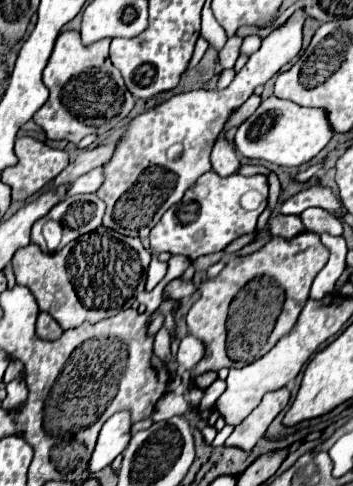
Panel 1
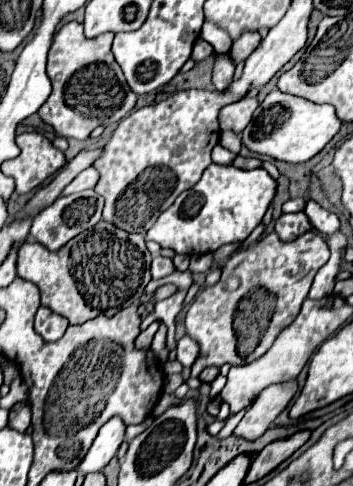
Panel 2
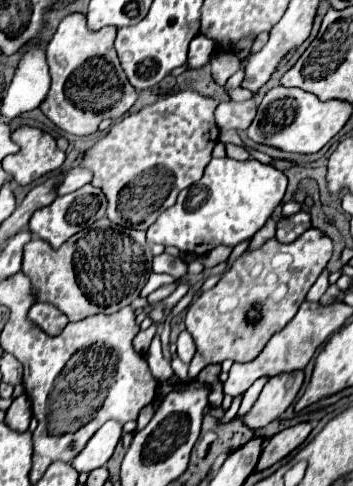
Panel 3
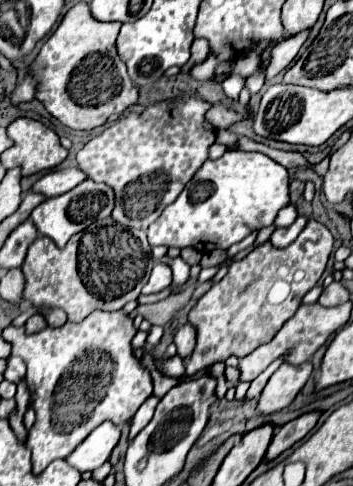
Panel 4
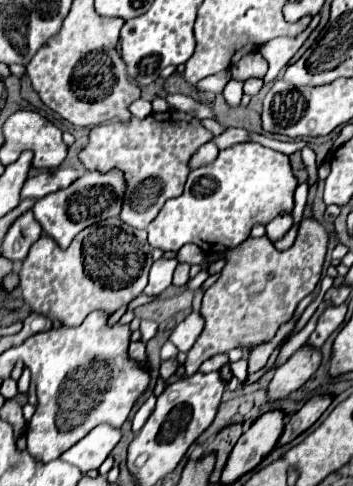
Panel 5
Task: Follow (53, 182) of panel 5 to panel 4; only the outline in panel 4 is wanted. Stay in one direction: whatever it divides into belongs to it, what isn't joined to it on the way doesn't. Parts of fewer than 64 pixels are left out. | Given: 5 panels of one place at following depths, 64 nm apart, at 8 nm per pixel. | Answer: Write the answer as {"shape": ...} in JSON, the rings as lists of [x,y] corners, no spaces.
{"shape":[[[64,168],[64,170],[52,170],[38,178],[30,192],[38,192],[44,196],[58,196],[68,190],[72,190],[76,184],[80,184],[86,178],[86,174],[80,168]]]}

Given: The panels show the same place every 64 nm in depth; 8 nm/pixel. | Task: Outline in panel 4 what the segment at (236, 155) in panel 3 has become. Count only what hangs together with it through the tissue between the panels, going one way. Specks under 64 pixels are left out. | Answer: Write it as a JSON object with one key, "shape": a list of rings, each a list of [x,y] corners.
{"shape":[[[216,129],[215,130],[215,141],[223,144],[228,149],[238,149],[237,141],[238,137],[230,129]]]}

